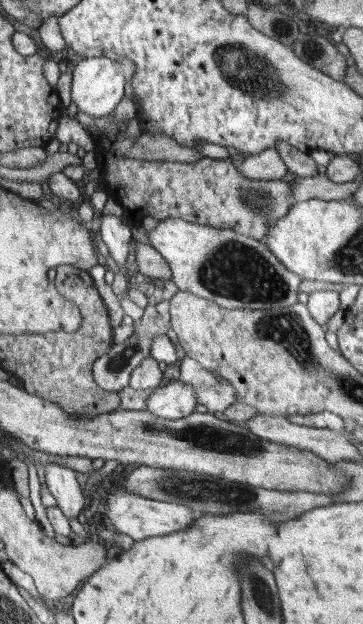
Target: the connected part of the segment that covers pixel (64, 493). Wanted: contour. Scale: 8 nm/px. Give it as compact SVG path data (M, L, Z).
M61 464L44 467L45 484L55 497L56 505L63 511L67 519L77 518L85 504L81 486L76 480L77 473Z

